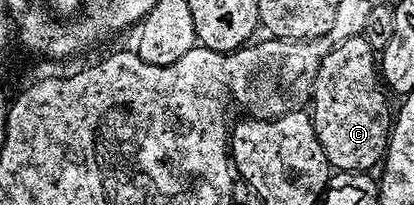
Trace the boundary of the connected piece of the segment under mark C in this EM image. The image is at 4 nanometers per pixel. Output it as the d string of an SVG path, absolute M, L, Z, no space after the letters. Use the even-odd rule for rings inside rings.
M363 36L344 39L334 49L328 51L319 70L312 78L314 84L314 109L312 120L316 139L320 139L320 147L324 147L324 155L335 170L344 173L360 173L370 171L385 158L386 145L390 141L392 128L392 105L386 102L387 90L380 76L380 65L376 60L376 51Z

